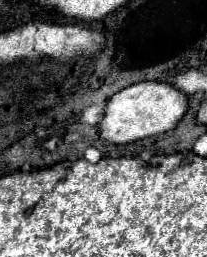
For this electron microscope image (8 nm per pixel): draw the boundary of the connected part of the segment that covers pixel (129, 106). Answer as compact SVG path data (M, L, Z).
M142 81L116 93L108 103L100 121L100 137L110 143L134 143L152 135L172 131L188 111L188 97L170 83Z

